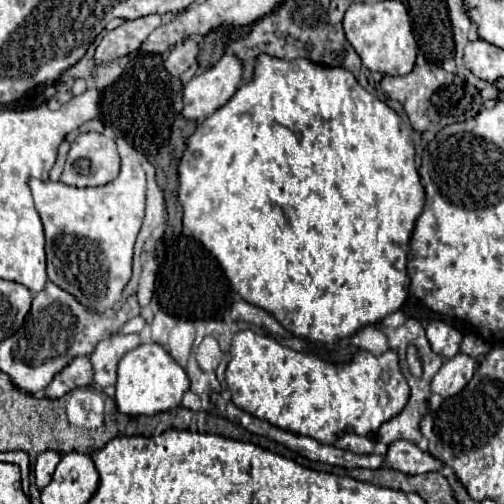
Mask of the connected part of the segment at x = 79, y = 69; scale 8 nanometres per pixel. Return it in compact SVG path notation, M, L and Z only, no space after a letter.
M95 40L93 44L89 47L88 51L81 59L81 61L73 65L73 67L69 68L65 73L70 76L73 76L75 79L77 78L86 79L87 77L89 77L89 75L91 75L94 69L93 55L95 53L96 47L97 40Z

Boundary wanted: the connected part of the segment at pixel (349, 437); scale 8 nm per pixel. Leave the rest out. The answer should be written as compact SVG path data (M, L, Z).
M345 433L341 435L335 443L333 443L337 449L347 449L351 453L357 453L357 455L369 455L373 451L373 439L369 437L361 437L361 435L355 435L355 433Z

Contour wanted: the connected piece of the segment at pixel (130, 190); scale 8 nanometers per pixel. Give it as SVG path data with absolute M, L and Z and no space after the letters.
M117 139L121 161L121 171L115 181L103 185L103 187L69 187L61 181L39 181L31 179L29 187L35 197L37 213L45 227L45 251L47 251L47 275L49 279L59 285L63 291L71 293L81 305L87 305L91 313L111 313L115 303L121 301L123 289L127 287L131 279L131 259L133 259L133 245L135 237L141 229L143 221L143 207L145 207L145 173L139 163L137 151L123 139Z

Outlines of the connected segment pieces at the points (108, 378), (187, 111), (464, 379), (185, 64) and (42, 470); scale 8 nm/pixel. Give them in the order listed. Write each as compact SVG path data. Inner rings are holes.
M119 335L99 341L99 345L89 355L93 365L93 385L109 387L115 385L117 377L117 363L119 359L139 345L139 335Z
M225 53L217 65L195 75L183 89L181 117L187 121L203 121L223 107L241 83L241 63Z
M457 353L455 357L447 359L439 373L431 381L431 391L439 393L441 397L453 397L459 393L475 375L477 361L465 353Z
M187 39L183 43L179 43L167 57L165 61L165 69L169 75L179 77L181 73L185 73L193 63L197 61L197 43Z
M45 451L37 457L37 463L35 463L35 485L37 485L37 489L43 489L45 485L49 485L59 459L61 459L61 455L57 451Z

